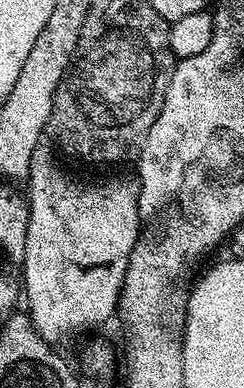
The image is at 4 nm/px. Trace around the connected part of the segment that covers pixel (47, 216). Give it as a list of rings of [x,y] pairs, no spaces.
[[[39,146],[35,154],[31,154],[31,170],[27,181],[29,225],[23,253],[23,304],[29,307],[27,315],[33,321],[33,329],[51,345],[56,345],[57,340],[64,336],[77,336],[80,332],[103,323],[112,312],[114,315],[118,311],[129,255],[138,236],[143,232],[137,185],[132,179],[88,184],[85,180],[68,176],[57,165],[56,159],[58,157],[54,149],[49,146]]]

